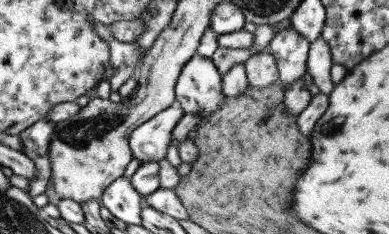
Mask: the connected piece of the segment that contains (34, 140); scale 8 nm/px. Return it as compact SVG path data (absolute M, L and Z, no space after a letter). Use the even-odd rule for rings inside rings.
M41 119L29 125L18 134L20 151L35 165L35 174L28 179L27 195L32 200L35 195L41 195L47 187L50 178L48 140L55 123Z

